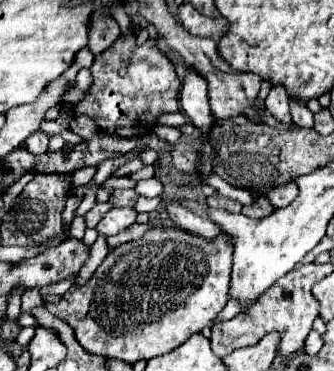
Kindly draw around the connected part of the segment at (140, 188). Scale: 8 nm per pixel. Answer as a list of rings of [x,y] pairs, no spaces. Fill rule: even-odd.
[[[157,177],[147,179],[147,181],[137,181],[137,185],[135,185],[135,193],[137,193],[139,197],[147,197],[147,199],[161,197],[163,201],[169,201],[169,195],[165,193],[165,187],[161,185],[161,181],[159,181]]]

